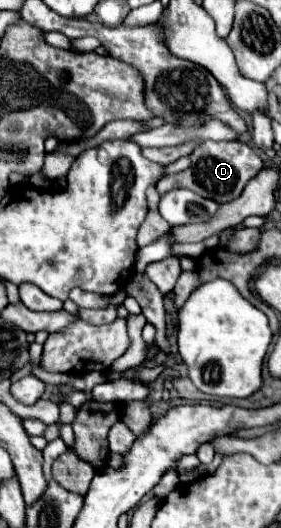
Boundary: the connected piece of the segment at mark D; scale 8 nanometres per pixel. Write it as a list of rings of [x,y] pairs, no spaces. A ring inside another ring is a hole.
[[[205,141],[191,155],[191,167],[175,175],[165,175],[157,183],[159,195],[173,189],[191,189],[201,197],[209,197],[217,203],[229,203],[243,191],[245,183],[263,169],[261,157],[241,141]]]

